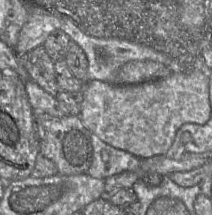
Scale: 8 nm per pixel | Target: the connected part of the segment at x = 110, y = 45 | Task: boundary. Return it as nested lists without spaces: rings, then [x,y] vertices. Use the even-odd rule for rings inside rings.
[[[60,17],[62,19],[60,29],[73,42],[78,44],[86,54],[88,60],[87,76],[89,80],[100,80],[106,83],[116,84],[116,76],[119,69],[130,61],[151,60],[173,68],[173,60],[167,54],[157,51],[152,47],[119,38],[95,38],[85,34],[70,17]]]

